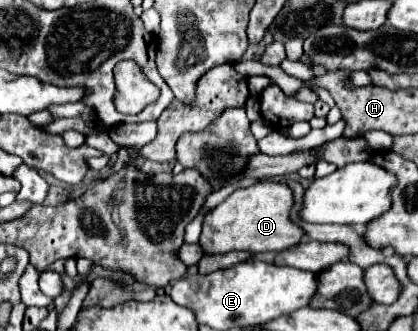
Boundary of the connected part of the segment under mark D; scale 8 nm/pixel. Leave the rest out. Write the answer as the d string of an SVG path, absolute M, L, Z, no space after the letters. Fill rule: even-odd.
M258 181L252 187L236 189L228 199L210 209L202 221L200 245L204 255L222 255L228 251L284 251L294 247L304 239L294 223L290 223L288 213L292 207L292 191L286 183L278 181Z

